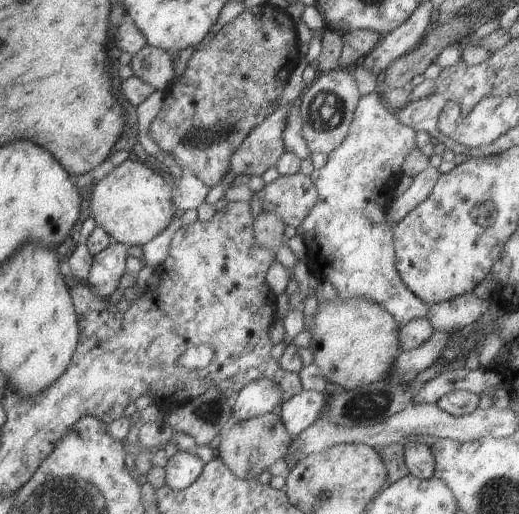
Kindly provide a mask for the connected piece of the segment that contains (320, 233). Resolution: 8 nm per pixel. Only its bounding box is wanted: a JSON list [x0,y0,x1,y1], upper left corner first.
[296,90,429,327]

